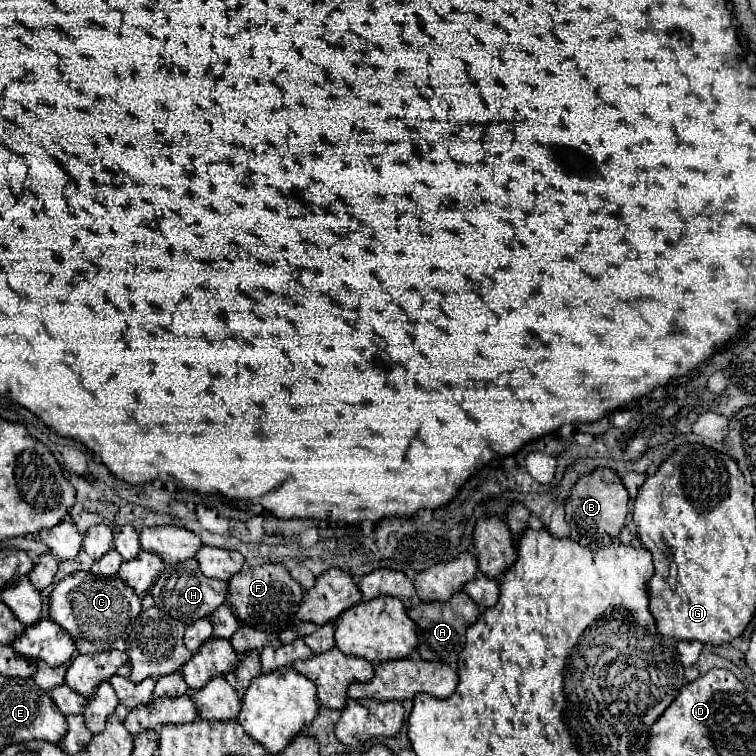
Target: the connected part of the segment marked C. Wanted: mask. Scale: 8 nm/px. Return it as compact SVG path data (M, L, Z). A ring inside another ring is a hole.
M74 572L62 578L50 594L50 618L76 642L80 654L124 650L132 624L140 614L140 598L118 576L100 578L92 572Z

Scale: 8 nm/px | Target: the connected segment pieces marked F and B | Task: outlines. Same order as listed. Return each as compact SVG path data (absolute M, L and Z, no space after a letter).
M266 564L258 568L244 568L240 574L234 574L228 580L228 606L236 618L256 630L266 630L278 634L288 628L294 620L294 614L302 602L302 588L294 582L288 570L280 564Z
M596 468L590 474L582 474L566 500L566 522L570 524L570 536L576 540L584 540L584 536L592 542L602 540L602 536L616 540L618 532L624 528L626 514L628 492L612 468Z

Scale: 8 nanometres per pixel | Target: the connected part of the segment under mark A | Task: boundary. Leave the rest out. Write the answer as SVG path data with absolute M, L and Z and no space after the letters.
M460 592L460 594L452 594L452 598L448 602L436 602L436 604L422 602L418 606L410 606L406 612L414 620L416 632L420 638L420 646L416 648L416 654L422 660L438 660L438 662L446 662L448 666L456 668L458 654L466 642L464 632L480 614L478 604L466 592Z

